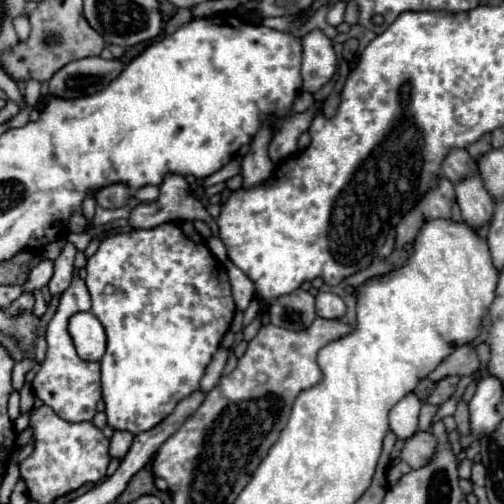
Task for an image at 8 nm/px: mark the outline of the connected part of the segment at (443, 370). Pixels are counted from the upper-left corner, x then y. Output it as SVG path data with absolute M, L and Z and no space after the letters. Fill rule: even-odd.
M462 345L446 361L442 361L442 365L438 365L434 373L430 373L430 379L440 381L442 377L448 377L448 375L464 377L464 375L472 375L478 367L480 367L480 359L476 349L470 345Z

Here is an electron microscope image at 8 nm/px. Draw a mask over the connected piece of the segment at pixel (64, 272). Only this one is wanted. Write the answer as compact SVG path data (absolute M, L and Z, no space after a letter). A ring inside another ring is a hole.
M66 243L60 257L54 261L54 275L48 283L50 293L52 295L60 295L68 289L72 277L74 277L74 255L76 255L76 247L72 243Z

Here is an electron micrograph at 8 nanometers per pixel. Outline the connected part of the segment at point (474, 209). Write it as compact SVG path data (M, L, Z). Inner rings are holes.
M480 173L458 181L454 187L456 187L458 205L462 209L462 219L474 229L484 227L492 219L494 203L490 199L490 193L484 187Z

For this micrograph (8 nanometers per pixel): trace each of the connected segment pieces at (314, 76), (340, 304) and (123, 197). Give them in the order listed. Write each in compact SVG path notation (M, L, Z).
M312 31L302 41L302 91L316 93L336 71L336 53L322 31Z
M318 293L316 295L316 313L324 319L338 319L346 313L344 301L334 293Z
M108 185L108 187L100 189L94 197L96 197L96 203L104 209L118 209L118 207L128 205L130 187L126 187L126 185Z

